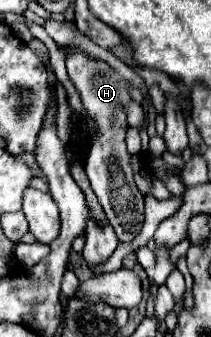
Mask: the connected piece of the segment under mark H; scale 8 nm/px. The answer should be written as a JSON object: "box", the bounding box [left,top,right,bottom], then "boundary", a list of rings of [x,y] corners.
{"box":[66,45,144,241],"boundary":[[[68,45],[66,53],[66,69],[72,85],[80,93],[84,113],[88,119],[96,123],[96,131],[90,133],[88,151],[86,151],[86,175],[90,185],[110,221],[120,241],[130,241],[134,235],[140,233],[144,223],[144,195],[138,191],[134,173],[142,169],[142,155],[130,155],[126,149],[126,105],[132,103],[132,95],[128,91],[128,81],[120,77],[106,61],[92,59],[86,55],[78,45]]]}

